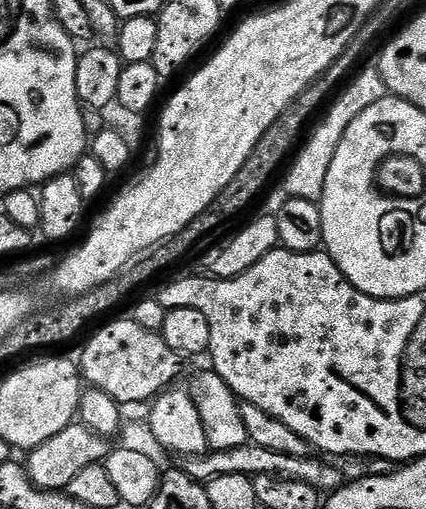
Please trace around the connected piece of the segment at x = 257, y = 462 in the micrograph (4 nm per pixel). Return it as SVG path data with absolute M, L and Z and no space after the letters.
M248 444L241 448L211 450L208 453L199 455L197 458L186 459L181 468L190 478L204 484L210 478L216 478L217 476L249 476L253 480L262 474L275 474L278 478L301 480L301 484L309 484L309 488L320 492L338 490L340 486L344 485L345 477L343 478L342 472L331 463L334 461L319 458L314 458L314 456L306 458L285 456L285 452L269 452L269 448Z

